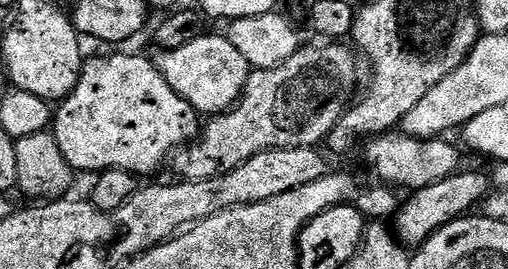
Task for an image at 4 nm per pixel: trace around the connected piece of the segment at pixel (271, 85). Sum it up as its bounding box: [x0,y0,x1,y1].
[182,42,359,180]

